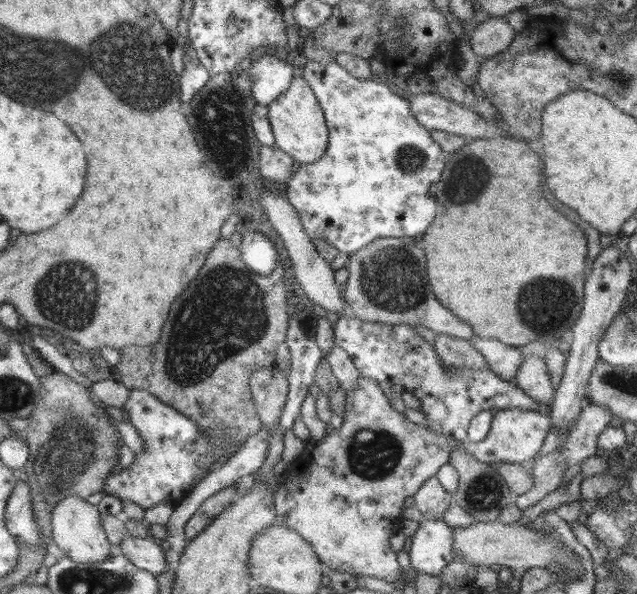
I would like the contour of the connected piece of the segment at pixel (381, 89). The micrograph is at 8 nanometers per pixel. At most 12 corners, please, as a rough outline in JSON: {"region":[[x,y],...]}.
{"region":[[301,70],[328,126],[286,184],[311,243],[352,254],[435,218],[447,155],[409,99]]}

